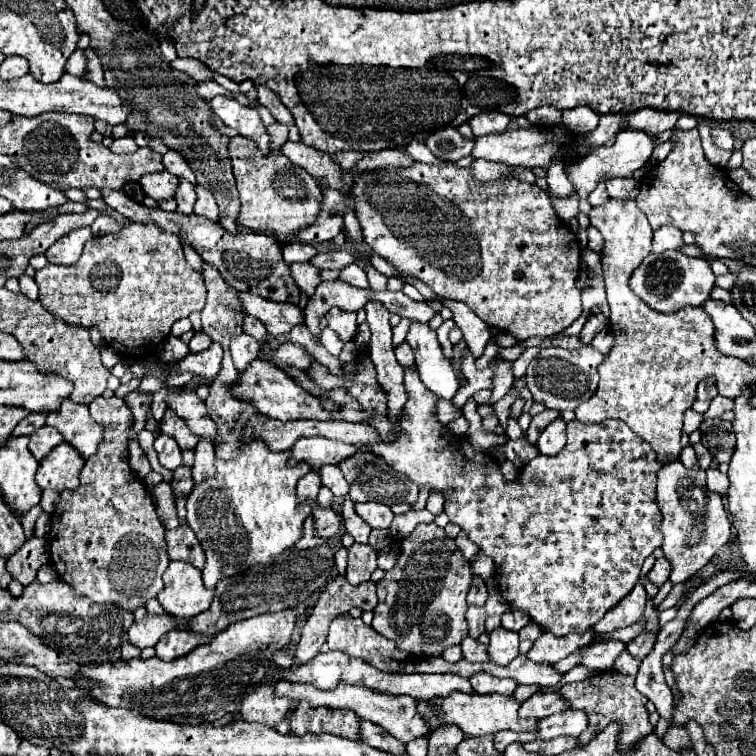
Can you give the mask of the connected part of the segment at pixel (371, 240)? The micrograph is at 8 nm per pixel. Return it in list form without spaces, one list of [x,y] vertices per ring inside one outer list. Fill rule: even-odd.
[[[414,161],[414,165],[406,169],[376,169],[374,173],[364,173],[354,179],[354,189],[350,191],[354,197],[354,209],[356,217],[362,227],[364,241],[384,257],[390,265],[394,265],[400,273],[412,275],[420,281],[424,281],[438,297],[454,299],[466,303],[486,325],[496,327],[500,331],[512,333],[518,339],[528,337],[550,337],[556,333],[562,333],[566,327],[570,327],[580,315],[582,315],[582,303],[580,303],[580,289],[576,287],[576,277],[580,273],[580,245],[576,241],[576,235],[570,233],[566,223],[554,213],[550,197],[538,187],[524,181],[498,181],[500,185],[478,185],[474,177],[470,177],[470,167],[458,167],[456,163],[420,163]]]

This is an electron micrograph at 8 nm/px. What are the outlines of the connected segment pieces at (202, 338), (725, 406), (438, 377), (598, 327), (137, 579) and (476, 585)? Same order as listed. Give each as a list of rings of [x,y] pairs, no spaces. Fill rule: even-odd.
[[[196,331],[196,335],[192,337],[192,341],[188,343],[188,347],[190,347],[190,353],[200,353],[200,351],[204,351],[204,349],[208,349],[210,347],[210,337],[206,335],[206,333],[202,333],[202,331]]]
[[[718,395],[718,397],[714,397],[714,399],[712,399],[710,409],[704,413],[704,417],[720,417],[724,411],[730,411],[730,409],[732,409],[732,405],[734,405],[734,401],[732,401],[732,399],[726,399],[726,397]]]
[[[412,321],[406,335],[406,343],[412,347],[416,357],[416,367],[420,371],[420,381],[438,397],[452,399],[460,387],[450,359],[444,357],[442,347],[436,339],[436,331],[428,323]]]
[[[602,313],[591,314],[579,337],[583,343],[590,344],[593,338],[606,328],[606,325],[606,318]]]
[[[96,397],[90,405],[92,419],[104,427],[104,441],[94,457],[86,459],[80,475],[80,487],[76,491],[62,491],[60,503],[52,513],[52,529],[48,533],[50,559],[60,579],[72,585],[78,597],[88,597],[94,603],[116,603],[128,611],[146,605],[148,599],[162,591],[162,573],[166,571],[170,559],[166,553],[164,525],[156,515],[156,507],[144,481],[138,479],[128,465],[128,437],[134,423],[132,411],[120,397]]]
[[[472,577],[472,585],[470,585],[470,591],[468,591],[468,605],[478,605],[482,607],[488,599],[488,591],[486,591],[486,585],[480,577]]]

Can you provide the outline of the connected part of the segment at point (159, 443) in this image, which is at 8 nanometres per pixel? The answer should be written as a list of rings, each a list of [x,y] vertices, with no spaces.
[[[160,433],[154,441],[154,449],[158,453],[160,465],[174,471],[182,465],[182,455],[180,455],[180,447],[172,437],[166,437],[164,433]]]

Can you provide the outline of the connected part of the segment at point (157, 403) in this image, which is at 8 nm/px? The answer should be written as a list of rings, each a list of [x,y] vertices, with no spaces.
[[[158,389],[156,393],[154,393],[154,401],[152,401],[152,417],[156,419],[156,423],[158,423],[158,429],[160,429],[160,421],[162,421],[162,417],[164,417],[164,411],[166,411],[166,395],[168,393],[172,393],[174,389]]]

